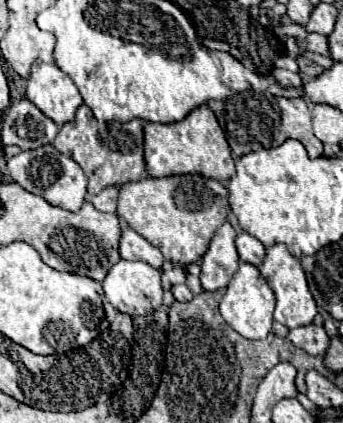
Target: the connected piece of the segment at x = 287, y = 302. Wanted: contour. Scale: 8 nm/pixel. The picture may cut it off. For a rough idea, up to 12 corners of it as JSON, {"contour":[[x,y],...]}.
{"contour":[[267,248],[259,272],[277,296],[273,318],[289,330],[317,314],[301,262]]}

